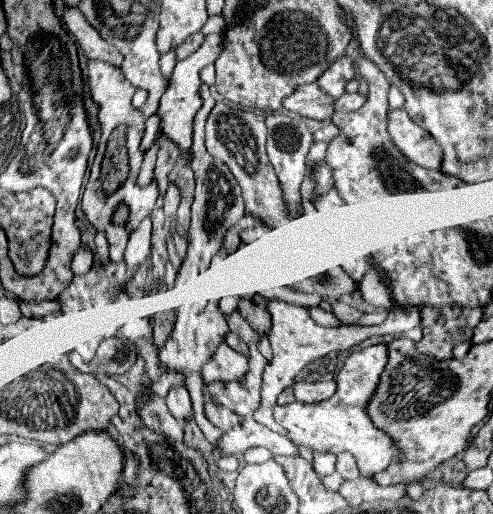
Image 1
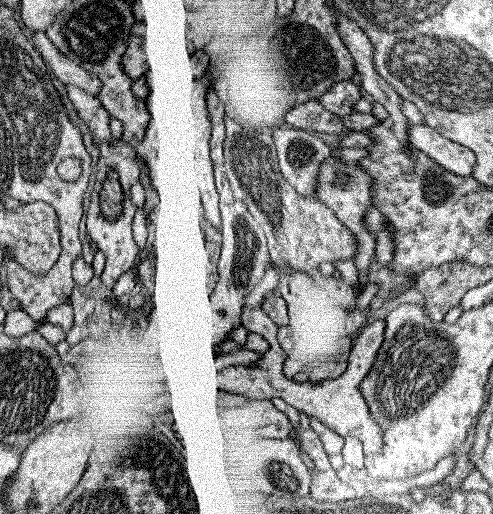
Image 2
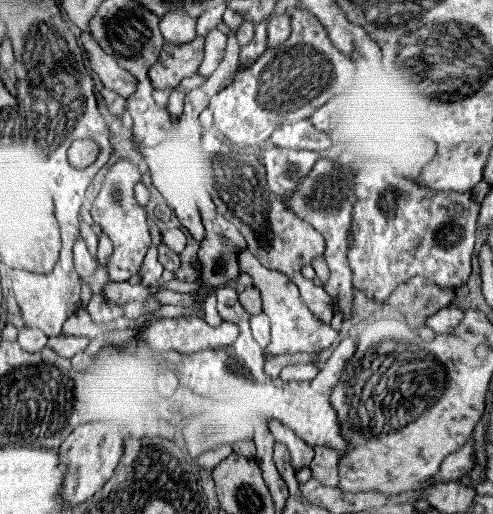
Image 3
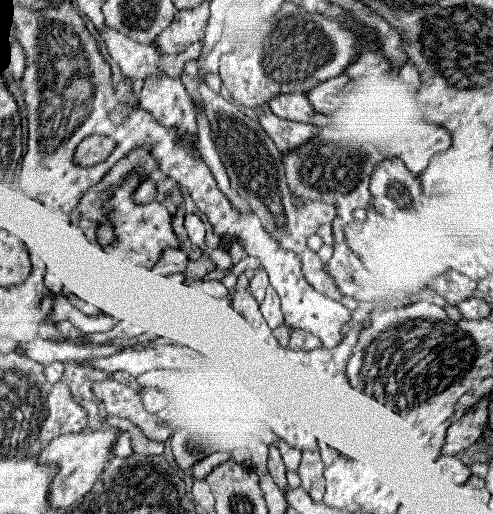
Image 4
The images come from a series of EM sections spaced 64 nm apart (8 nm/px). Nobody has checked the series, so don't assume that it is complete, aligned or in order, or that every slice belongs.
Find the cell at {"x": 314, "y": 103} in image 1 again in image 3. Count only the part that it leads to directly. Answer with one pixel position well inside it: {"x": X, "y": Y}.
{"x": 301, "y": 134}

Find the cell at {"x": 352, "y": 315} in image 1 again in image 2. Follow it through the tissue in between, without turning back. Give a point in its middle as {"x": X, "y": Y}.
{"x": 347, "y": 270}

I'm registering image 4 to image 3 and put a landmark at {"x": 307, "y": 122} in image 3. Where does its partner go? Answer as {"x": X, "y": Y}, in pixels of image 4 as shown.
{"x": 311, "y": 95}

